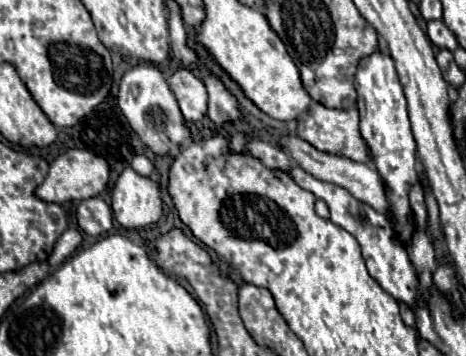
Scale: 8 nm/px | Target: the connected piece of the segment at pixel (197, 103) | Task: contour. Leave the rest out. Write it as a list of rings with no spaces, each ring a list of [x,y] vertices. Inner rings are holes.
[[[177,69],[169,79],[169,87],[175,93],[187,121],[203,119],[207,113],[207,91],[199,77],[195,77],[189,69]]]

